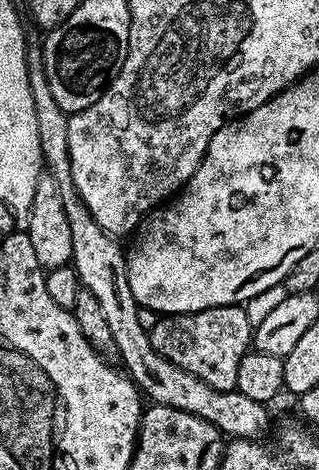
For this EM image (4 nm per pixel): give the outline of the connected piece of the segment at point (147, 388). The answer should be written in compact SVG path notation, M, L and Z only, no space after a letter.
M39 44L28 45L27 71L29 88L33 92L33 108L37 108L37 136L43 153L46 173L57 180L61 200L65 204L65 216L69 216L69 232L73 232L73 252L71 262L75 267L82 289L93 292L104 311L108 321L109 332L113 335L118 357L121 356L122 367L130 380L138 386L140 393L154 405L177 408L179 411L201 416L209 420L220 431L231 438L264 437L269 428L270 410L264 403L240 394L239 390L219 390L205 384L199 377L185 372L171 361L161 356L152 346L150 333L142 328L139 321L140 305L129 288L127 275L127 255L124 247L119 247L114 237L106 234L93 220L89 208L79 198L71 179L71 161L69 160L69 115L53 100L53 91L45 76L43 48Z

